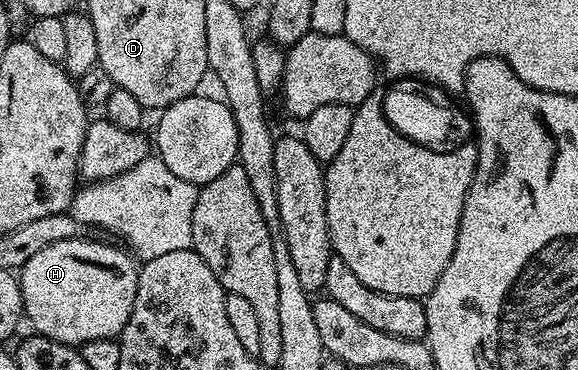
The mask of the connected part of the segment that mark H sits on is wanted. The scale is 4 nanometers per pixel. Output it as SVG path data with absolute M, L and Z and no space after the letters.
M75 237L62 243L50 243L50 247L42 247L42 251L30 255L28 262L18 270L27 324L32 324L39 336L73 347L85 345L90 339L119 338L130 319L136 294L138 269L135 264L132 266L133 258L123 248L115 249L104 241L88 240Z

